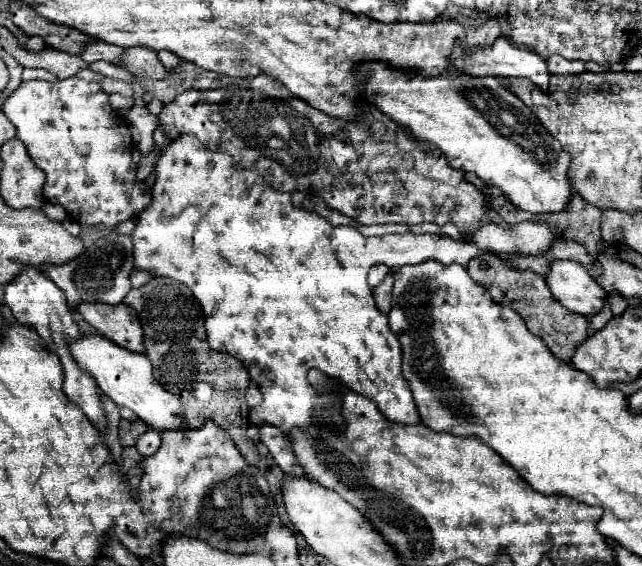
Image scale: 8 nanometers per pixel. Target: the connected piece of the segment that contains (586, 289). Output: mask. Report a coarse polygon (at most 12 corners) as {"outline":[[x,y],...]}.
{"outline":[[574,260],[552,262],[546,284],[564,308],[600,312],[606,290]]}

